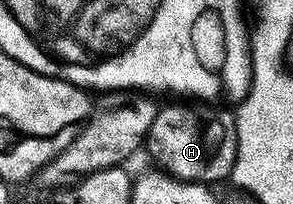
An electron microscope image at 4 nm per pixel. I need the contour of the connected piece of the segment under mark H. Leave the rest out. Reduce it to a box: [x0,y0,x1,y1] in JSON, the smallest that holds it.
[147,103,237,183]

